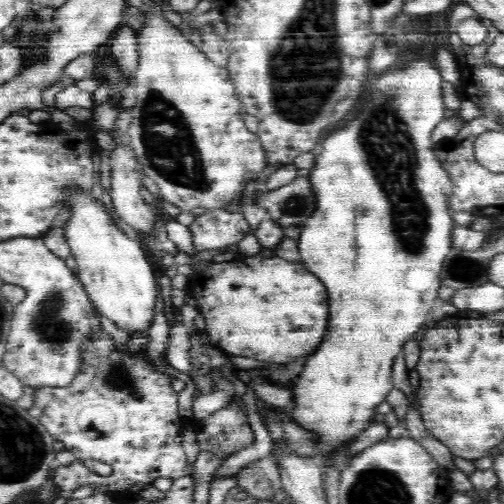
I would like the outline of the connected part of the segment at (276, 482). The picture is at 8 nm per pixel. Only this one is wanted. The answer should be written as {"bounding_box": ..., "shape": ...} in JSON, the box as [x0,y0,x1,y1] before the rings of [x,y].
{"bounding_box":[235,454,283,501],"shape":[[[272,454],[250,462],[242,467],[235,477],[237,485],[257,500],[270,501],[278,490],[283,489],[276,457]]]}

